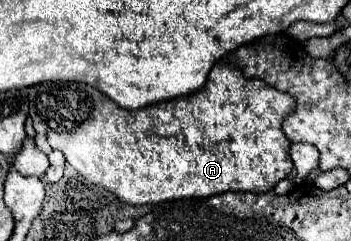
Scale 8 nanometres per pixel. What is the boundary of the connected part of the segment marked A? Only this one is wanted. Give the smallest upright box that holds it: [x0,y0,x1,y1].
[29,63,295,205]

